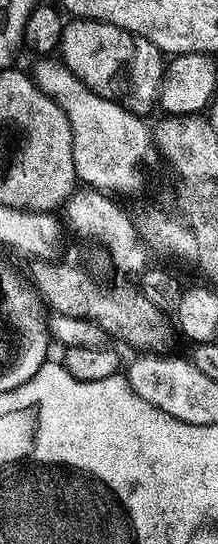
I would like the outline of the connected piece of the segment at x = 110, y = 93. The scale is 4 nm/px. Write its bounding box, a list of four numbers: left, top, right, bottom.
[59,18,163,116]

